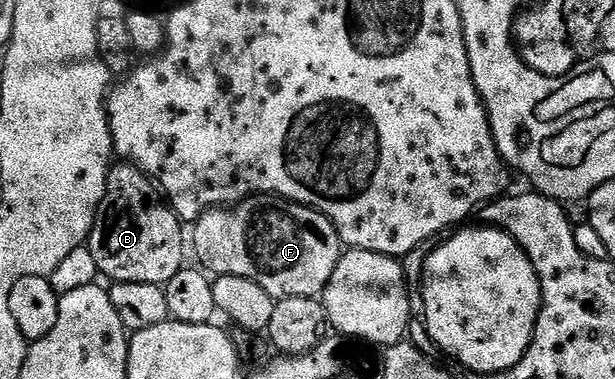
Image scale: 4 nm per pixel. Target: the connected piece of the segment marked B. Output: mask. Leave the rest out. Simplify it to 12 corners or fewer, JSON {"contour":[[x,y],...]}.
{"contour":[[130,165],[107,172],[86,248],[112,283],[170,281],[186,235],[144,200]]}

